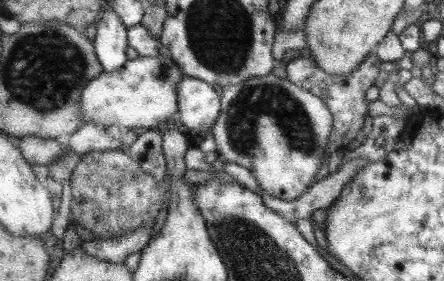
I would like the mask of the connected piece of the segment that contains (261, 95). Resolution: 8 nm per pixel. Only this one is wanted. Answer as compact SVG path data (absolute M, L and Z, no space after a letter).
M279 72L249 78L242 83L228 85L219 91L221 112L210 134L215 142L215 152L226 163L234 162L254 176L261 190L280 200L294 200L301 196L313 180L332 132L333 115L325 101L310 91L291 83Z

